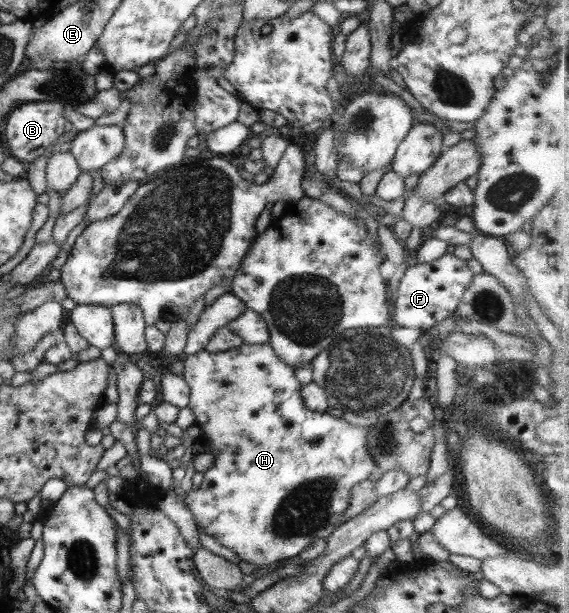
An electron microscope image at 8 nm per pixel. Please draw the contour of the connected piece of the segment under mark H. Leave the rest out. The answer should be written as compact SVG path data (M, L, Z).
M242 344L218 353L202 350L194 355L185 356L182 365L181 375L189 388L188 410L194 414L195 425L201 429L199 439L208 447L210 455L213 455L212 465L203 473L201 484L195 490L189 489L187 494L185 493L184 503L192 512L196 525L200 526L204 533L214 537L220 545L236 553L240 561L254 563L263 568L276 561L296 558L299 552L314 539L328 537L341 523L343 509L348 505L350 488L359 481L366 480L372 471L378 472L377 465L366 453L366 432L369 430L367 421L362 426L352 426L343 419L331 417L326 412L308 410L299 393L302 385L294 378L294 367L276 357L274 350L268 344Z

